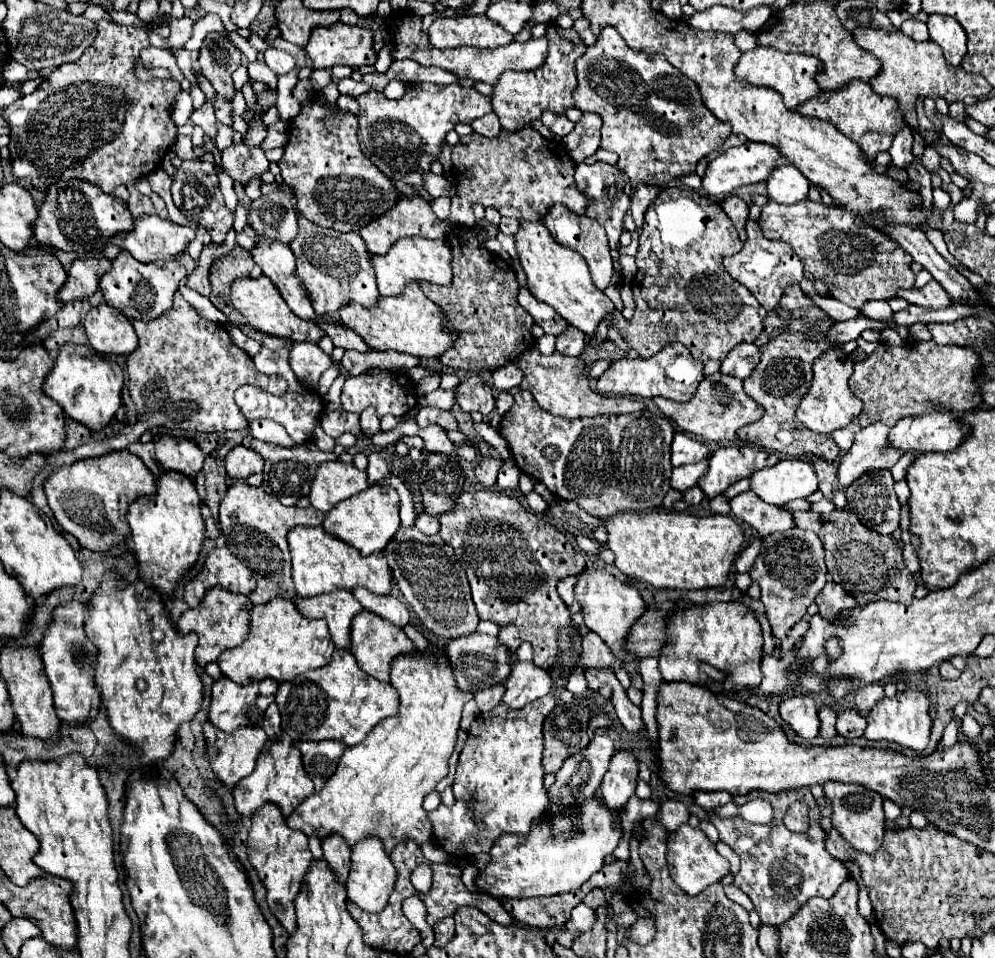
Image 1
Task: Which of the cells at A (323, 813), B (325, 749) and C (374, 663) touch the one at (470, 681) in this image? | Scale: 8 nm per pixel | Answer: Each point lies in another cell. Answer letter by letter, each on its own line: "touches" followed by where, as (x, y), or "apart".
A: touches (453, 672)
B: apart
C: apart

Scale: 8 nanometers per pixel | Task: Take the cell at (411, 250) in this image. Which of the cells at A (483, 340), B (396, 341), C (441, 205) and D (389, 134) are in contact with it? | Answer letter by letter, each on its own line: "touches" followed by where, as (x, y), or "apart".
A: touches (450, 269)
B: touches (402, 290)
C: apart
D: apart

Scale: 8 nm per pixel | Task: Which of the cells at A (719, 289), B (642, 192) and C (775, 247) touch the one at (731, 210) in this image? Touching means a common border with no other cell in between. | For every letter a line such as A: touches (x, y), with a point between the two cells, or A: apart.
A: touches (730, 221)
B: apart
C: touches (745, 230)

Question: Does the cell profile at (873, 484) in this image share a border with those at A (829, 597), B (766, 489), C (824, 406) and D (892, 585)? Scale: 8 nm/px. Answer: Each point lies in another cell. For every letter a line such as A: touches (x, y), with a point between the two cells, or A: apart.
A: apart
B: apart
C: apart
D: touches (865, 524)

